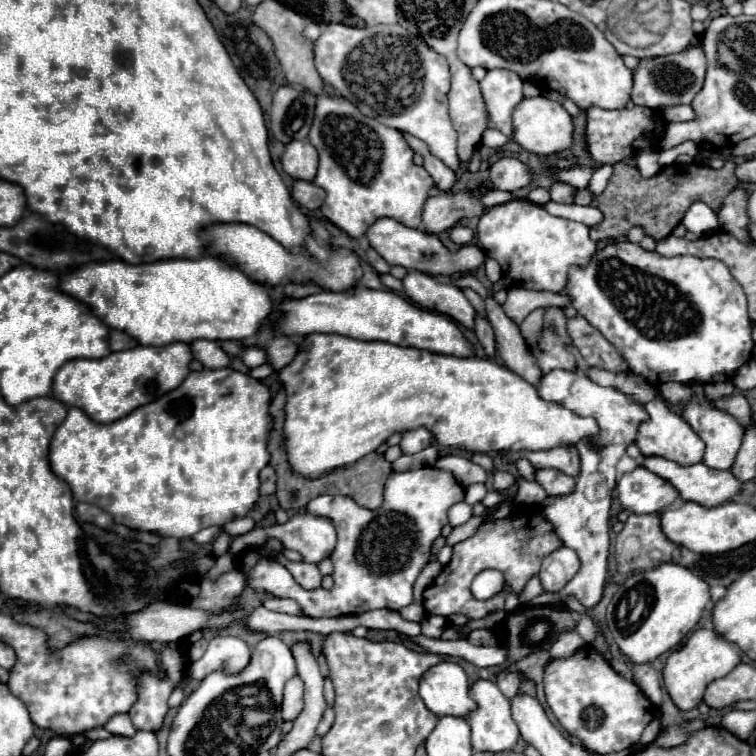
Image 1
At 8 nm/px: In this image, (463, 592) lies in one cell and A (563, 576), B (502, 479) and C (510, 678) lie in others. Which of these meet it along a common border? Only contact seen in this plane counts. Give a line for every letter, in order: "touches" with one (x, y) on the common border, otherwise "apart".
A: touches (547, 555)
B: apart
C: apart

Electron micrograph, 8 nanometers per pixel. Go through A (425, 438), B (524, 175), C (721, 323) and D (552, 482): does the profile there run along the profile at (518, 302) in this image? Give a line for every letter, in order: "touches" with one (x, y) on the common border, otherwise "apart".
A: apart
B: apart
C: touches (568, 296)
D: apart

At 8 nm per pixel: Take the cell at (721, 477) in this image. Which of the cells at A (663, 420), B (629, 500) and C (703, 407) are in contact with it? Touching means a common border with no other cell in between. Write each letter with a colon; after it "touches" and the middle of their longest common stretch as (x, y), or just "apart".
A: touches (672, 460)
B: touches (662, 478)
C: touches (714, 468)

